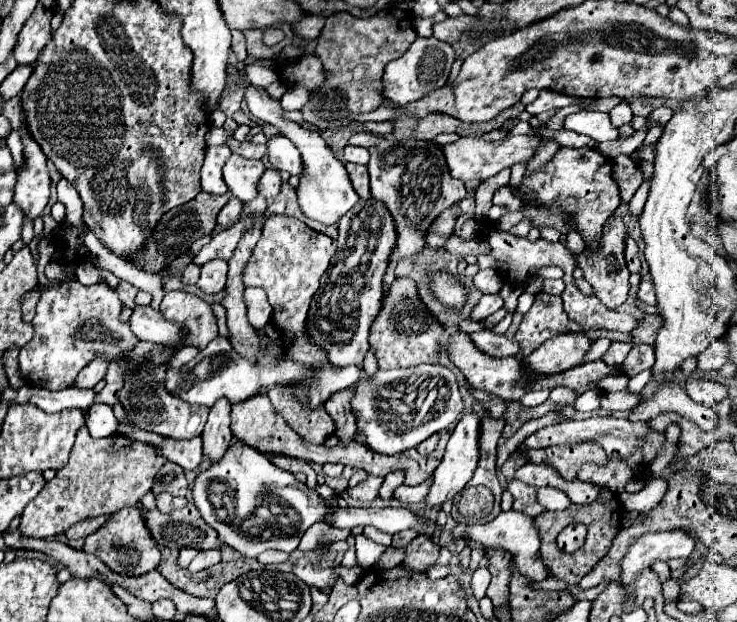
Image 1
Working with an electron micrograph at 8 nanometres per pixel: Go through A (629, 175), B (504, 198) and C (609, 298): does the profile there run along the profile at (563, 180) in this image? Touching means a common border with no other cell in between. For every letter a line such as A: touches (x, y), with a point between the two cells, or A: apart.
A: touches (615, 181)
B: touches (518, 196)
C: touches (600, 234)

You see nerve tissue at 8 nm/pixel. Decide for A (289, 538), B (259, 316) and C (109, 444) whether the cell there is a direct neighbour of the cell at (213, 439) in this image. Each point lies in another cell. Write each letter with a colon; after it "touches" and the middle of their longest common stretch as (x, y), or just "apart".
A: touches (223, 455)
B: apart
C: apart

